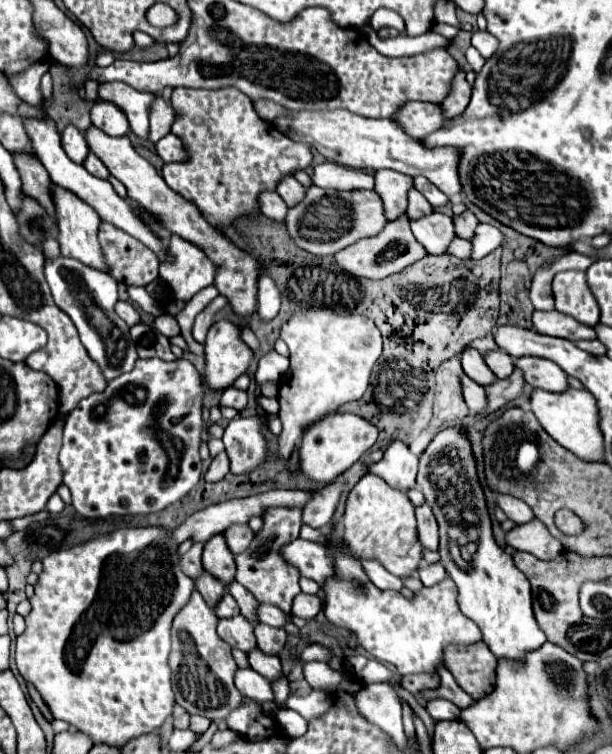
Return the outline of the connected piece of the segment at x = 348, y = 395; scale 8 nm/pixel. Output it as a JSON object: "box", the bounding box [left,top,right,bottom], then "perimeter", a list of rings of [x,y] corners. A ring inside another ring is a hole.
{"box":[278,308,382,458],"perimeter":[[[326,308],[294,312],[280,328],[280,338],[290,350],[290,368],[280,382],[278,402],[284,430],[278,440],[278,458],[290,458],[302,428],[338,410],[342,404],[360,400],[370,384],[370,374],[382,354],[382,336],[366,316],[340,316]]]}

